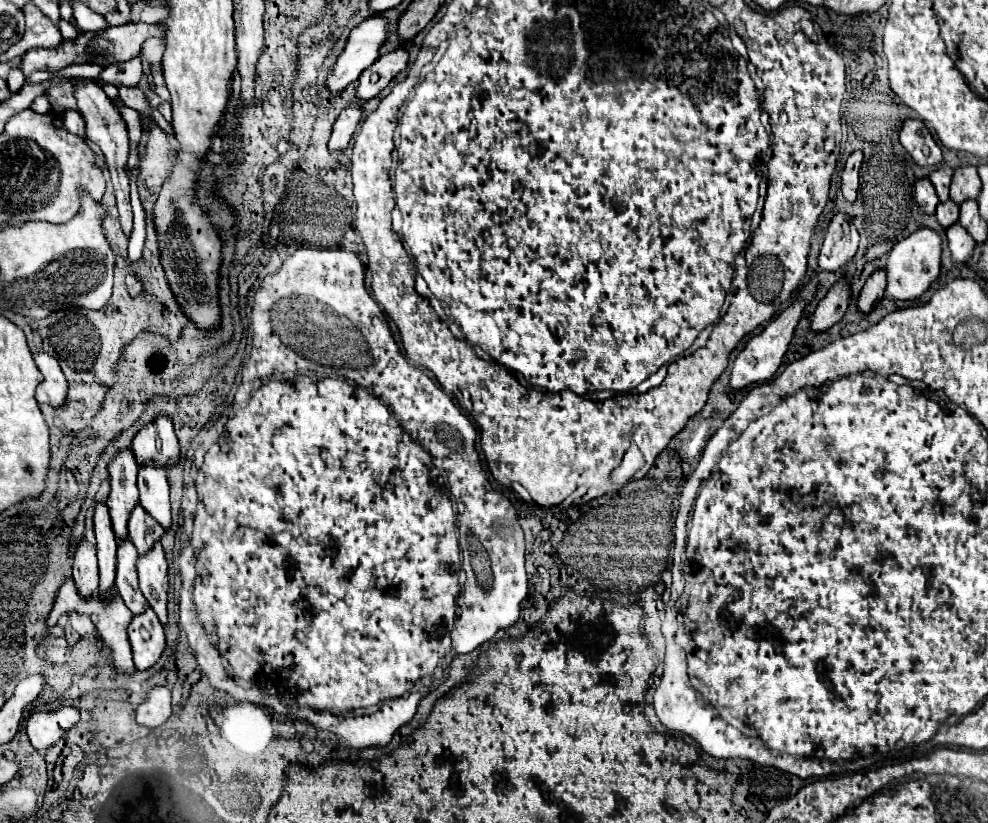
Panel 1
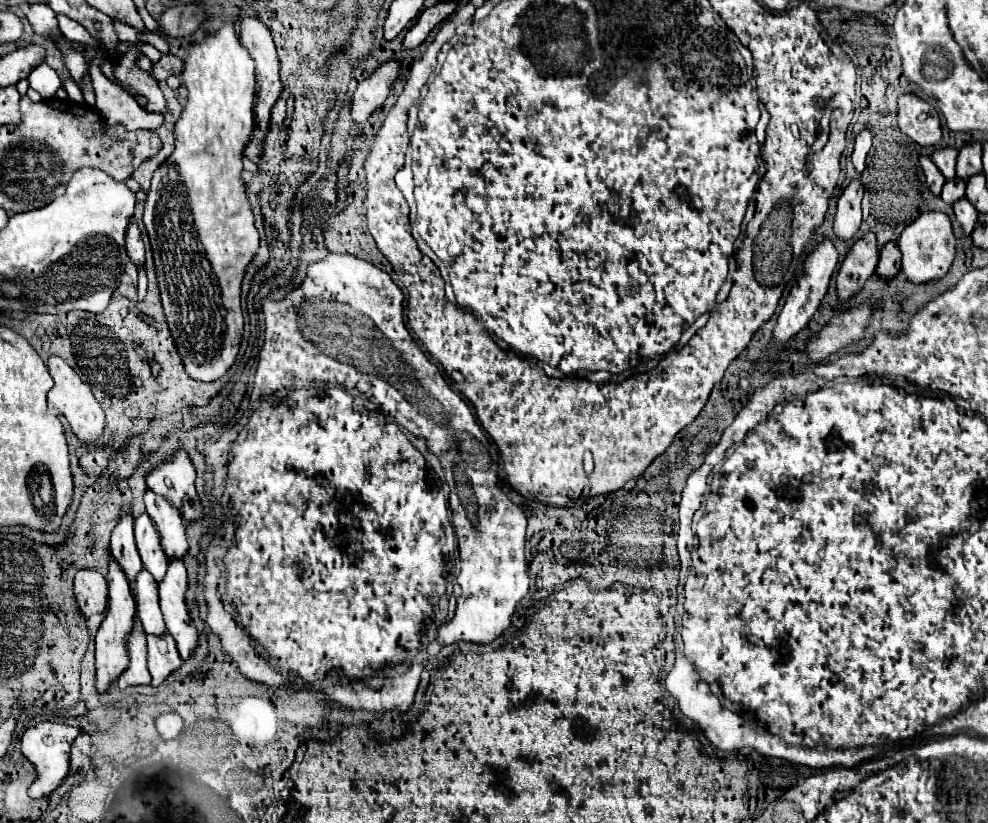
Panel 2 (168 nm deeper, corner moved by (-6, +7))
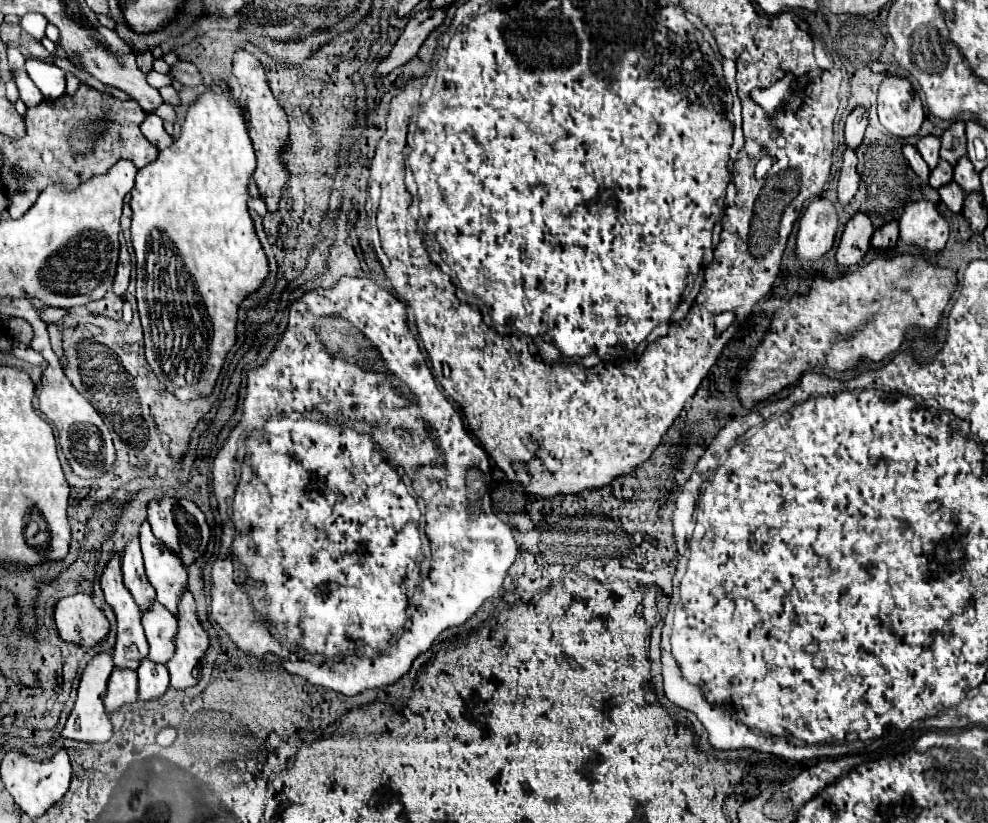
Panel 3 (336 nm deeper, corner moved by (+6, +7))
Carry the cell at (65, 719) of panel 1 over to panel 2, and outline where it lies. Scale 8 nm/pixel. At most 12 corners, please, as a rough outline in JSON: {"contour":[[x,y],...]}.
{"contour":[[42,721],[22,735],[38,771],[30,797],[50,795],[68,775],[80,727]]}

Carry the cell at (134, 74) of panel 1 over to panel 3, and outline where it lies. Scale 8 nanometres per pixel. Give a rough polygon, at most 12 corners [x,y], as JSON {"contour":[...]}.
{"contour":[[188,61],[172,67],[172,79],[184,87],[200,87],[202,73]]}

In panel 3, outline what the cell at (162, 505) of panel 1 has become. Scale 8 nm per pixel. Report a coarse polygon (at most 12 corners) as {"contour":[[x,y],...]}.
{"contour":[[148,521],[140,545],[156,601],[176,617],[186,567],[158,545]]}

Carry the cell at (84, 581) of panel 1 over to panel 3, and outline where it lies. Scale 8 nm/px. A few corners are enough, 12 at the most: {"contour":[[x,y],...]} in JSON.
{"contour":[[84,593],[60,599],[60,637],[84,649],[106,641],[108,619]]}

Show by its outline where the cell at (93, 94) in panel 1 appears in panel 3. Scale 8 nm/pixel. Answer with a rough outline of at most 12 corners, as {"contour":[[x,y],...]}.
{"contour":[[120,249],[114,295],[124,297],[130,283],[130,253]]}

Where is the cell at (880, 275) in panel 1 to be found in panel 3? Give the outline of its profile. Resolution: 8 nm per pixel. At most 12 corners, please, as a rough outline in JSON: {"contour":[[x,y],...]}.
{"contour":[[898,221],[878,227],[872,247],[894,249],[898,241]]}

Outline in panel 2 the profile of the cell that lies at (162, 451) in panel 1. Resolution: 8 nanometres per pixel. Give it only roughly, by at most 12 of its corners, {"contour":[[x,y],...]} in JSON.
{"contour":[[178,447],[148,473],[154,493],[184,519],[202,517],[190,455]]}

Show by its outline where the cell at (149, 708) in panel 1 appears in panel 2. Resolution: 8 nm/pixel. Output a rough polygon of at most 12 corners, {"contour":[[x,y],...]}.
{"contour":[[160,713],[156,729],[162,739],[174,739],[182,729],[178,713]]}

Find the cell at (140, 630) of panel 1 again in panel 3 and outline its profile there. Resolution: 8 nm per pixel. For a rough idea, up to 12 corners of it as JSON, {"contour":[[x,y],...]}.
{"contour":[[150,659],[138,667],[140,701],[170,687],[168,669]]}

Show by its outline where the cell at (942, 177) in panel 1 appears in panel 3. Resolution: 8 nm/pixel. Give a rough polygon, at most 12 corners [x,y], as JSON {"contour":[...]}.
{"contour":[[934,135],[918,139],[920,151],[928,167],[934,169],[940,155],[940,139]]}

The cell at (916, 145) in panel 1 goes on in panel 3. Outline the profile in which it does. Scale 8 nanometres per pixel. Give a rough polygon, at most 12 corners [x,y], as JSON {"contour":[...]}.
{"contour":[[904,77],[878,89],[880,123],[918,135],[924,107]]}

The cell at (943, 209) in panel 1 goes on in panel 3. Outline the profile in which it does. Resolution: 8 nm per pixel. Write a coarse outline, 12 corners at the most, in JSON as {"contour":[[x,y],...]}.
{"contour":[[940,159],[930,171],[928,183],[934,189],[952,181],[952,165]]}

